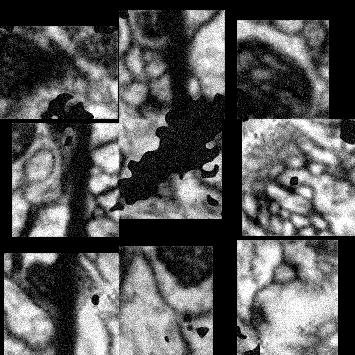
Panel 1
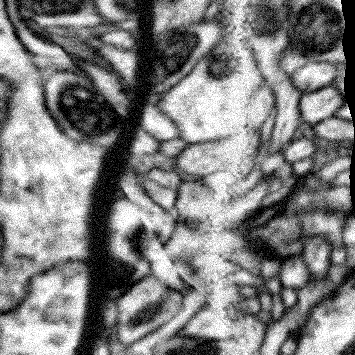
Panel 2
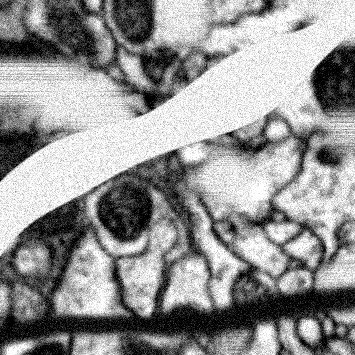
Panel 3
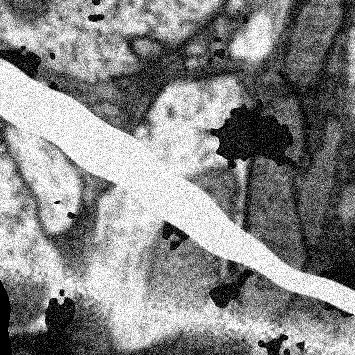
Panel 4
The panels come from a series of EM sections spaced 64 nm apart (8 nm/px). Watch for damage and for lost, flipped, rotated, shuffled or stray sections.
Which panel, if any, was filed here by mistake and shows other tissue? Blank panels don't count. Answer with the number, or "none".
4

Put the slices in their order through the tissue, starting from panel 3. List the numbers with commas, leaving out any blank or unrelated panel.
3, 1, 2

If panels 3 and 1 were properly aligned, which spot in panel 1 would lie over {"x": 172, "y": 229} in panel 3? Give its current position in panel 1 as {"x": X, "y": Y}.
{"x": 45, "y": 164}

